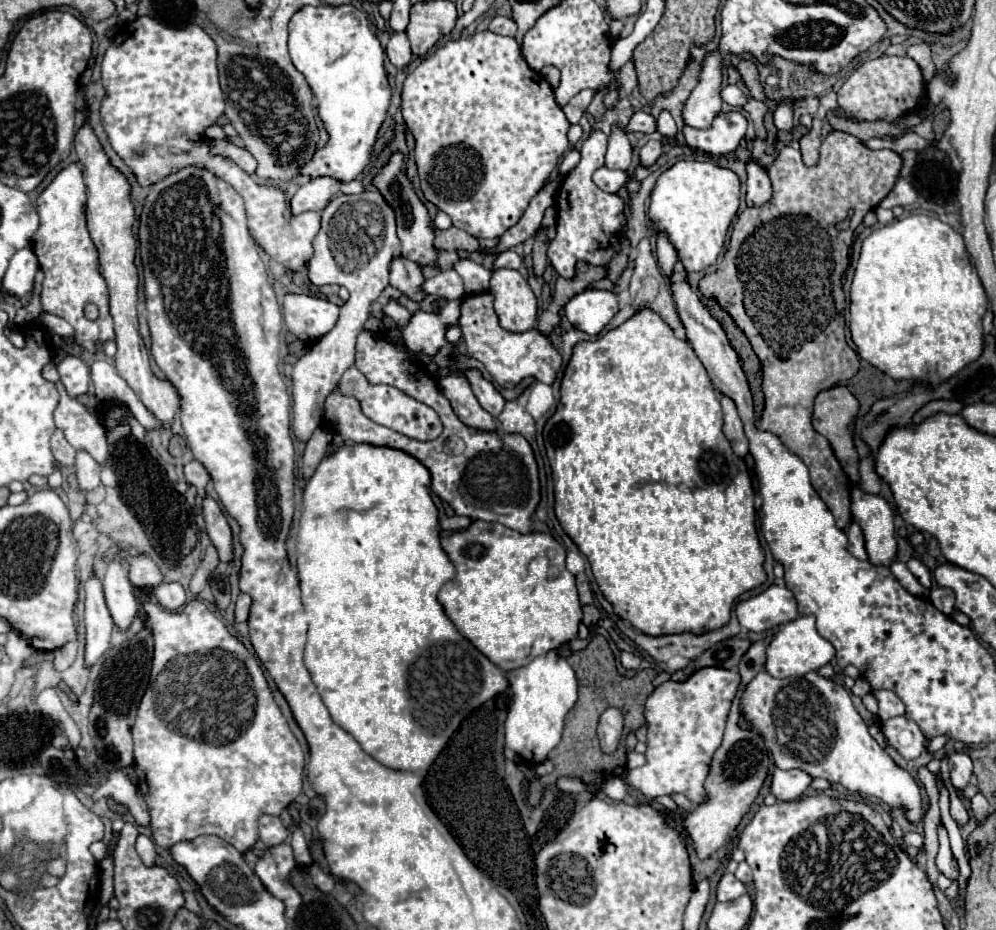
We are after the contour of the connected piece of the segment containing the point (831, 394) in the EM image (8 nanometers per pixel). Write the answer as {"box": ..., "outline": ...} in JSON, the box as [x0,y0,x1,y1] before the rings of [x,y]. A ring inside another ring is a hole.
{"box":[812,386,858,482],"outline":[[[834,386],[828,390],[822,390],[816,400],[814,400],[814,410],[812,410],[812,424],[814,430],[822,436],[826,436],[826,440],[830,440],[830,446],[838,458],[838,462],[842,464],[844,472],[848,474],[848,478],[852,482],[858,480],[858,454],[854,450],[852,444],[852,432],[850,432],[850,422],[858,412],[858,400],[848,392],[846,386]]]}

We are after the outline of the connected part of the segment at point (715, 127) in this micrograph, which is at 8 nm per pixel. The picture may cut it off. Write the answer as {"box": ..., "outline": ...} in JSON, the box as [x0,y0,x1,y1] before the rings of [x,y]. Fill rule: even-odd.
{"box":[682,110,746,156],"outline":[[[730,110],[720,112],[710,128],[682,126],[682,136],[690,148],[712,156],[722,156],[738,148],[740,140],[746,134],[746,126],[746,116],[738,110]]]}

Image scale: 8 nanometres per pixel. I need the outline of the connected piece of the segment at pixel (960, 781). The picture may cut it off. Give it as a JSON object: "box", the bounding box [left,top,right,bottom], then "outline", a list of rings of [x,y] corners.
{"box":[950,750,972,790],"outline":[[[956,750],[950,756],[950,780],[956,790],[962,790],[972,776],[972,760],[966,752]]]}

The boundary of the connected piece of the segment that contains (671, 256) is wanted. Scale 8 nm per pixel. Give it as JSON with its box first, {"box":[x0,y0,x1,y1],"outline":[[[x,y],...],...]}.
{"box":[656,232,676,276],"outline":[[[666,232],[656,234],[656,256],[658,256],[658,262],[664,270],[664,274],[670,276],[674,262],[676,262],[676,252],[674,252],[674,246],[670,244],[670,240],[666,240]]]}

